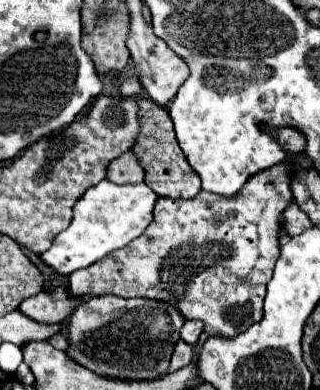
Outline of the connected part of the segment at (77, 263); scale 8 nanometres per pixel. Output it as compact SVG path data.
M103 179L99 185L87 189L85 195L75 203L71 225L53 239L51 249L45 251L41 259L61 275L89 267L107 253L121 249L139 237L153 219L155 201L157 195L145 183L117 185L109 179Z

